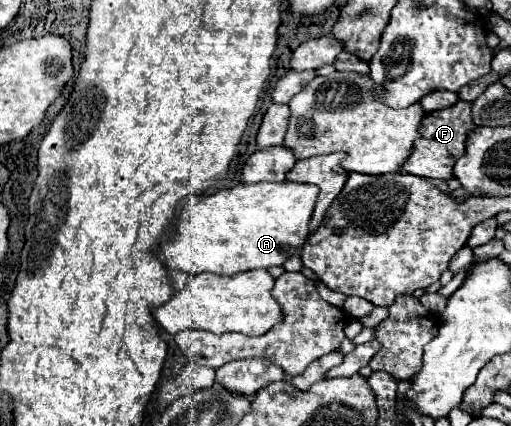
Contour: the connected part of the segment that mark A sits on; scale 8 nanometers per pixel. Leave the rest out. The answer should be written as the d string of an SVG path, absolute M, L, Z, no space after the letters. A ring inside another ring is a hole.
M279 182L279 184L239 184L229 190L221 190L211 196L203 196L197 204L185 206L181 212L175 236L163 240L157 246L157 258L167 270L183 270L189 276L203 272L233 276L237 272L281 266L289 256L299 254L301 246L309 238L309 220L315 208L319 188L309 184Z

